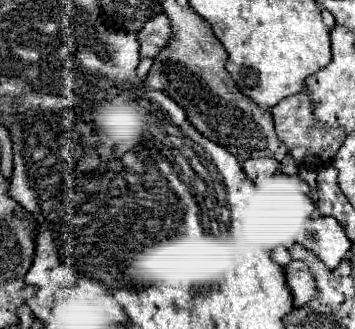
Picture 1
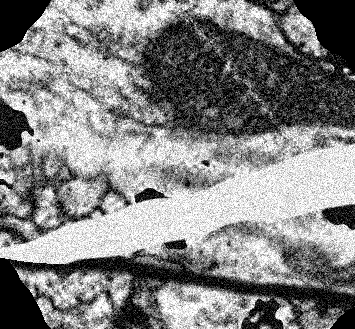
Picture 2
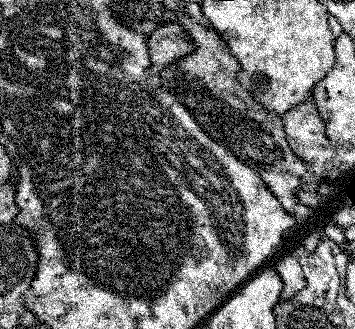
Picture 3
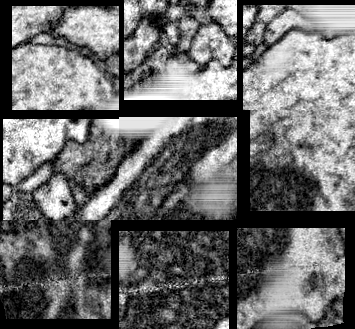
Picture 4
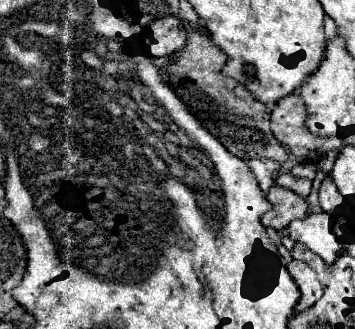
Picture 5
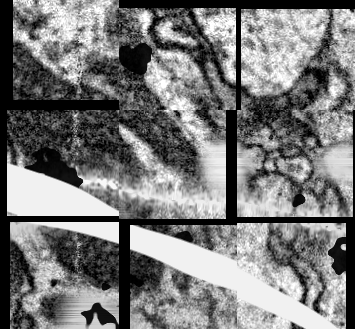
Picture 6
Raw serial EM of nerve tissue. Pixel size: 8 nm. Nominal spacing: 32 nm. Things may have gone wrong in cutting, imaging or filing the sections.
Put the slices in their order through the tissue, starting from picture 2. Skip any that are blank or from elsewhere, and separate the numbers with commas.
2, 6, 4, 5, 3, 1

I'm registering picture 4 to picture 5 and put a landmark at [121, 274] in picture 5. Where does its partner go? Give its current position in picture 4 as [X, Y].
[306, 197]

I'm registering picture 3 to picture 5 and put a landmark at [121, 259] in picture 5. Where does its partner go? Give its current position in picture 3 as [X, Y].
[134, 269]

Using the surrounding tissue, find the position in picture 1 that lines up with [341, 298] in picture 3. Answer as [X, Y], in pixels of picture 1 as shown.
[354, 309]

